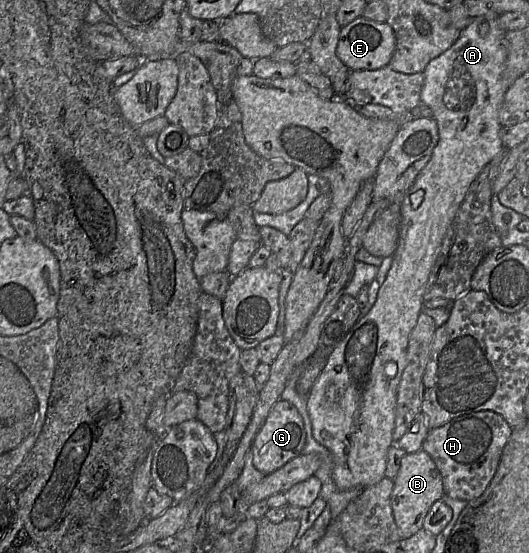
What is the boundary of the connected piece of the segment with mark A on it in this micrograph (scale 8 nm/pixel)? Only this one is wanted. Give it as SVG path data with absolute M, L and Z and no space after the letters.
M499 16L495 17L476 17L468 24L461 33L455 43L445 52L432 59L423 71L424 83L421 89L421 103L430 107L433 111L434 119L438 125L439 140L435 146L432 156L424 168L420 171L417 178L409 188L405 197L401 202L401 222L399 230L399 242L395 253L393 254L393 262L387 273L384 283L378 291L377 299L371 310L362 316L348 331L343 340L331 349L326 359L325 365L314 383L307 398L307 411L312 424L312 434L316 442L324 446L333 458L333 480L340 490L349 490L352 488L364 488L378 483L385 477L385 469L387 465L387 452L394 440L392 438L393 428L395 425L395 411L397 403L397 388L401 380L401 376L406 366L406 354L408 347L409 335L417 323L419 314L423 310L424 300L423 294L430 272L435 263L441 243L457 214L460 204L469 189L469 186L481 172L481 170L498 154L505 150L503 142L500 138L501 124L499 122L499 111L504 101L506 92L506 82L504 82L504 70L507 58L507 46L505 41L506 31L498 25Z

